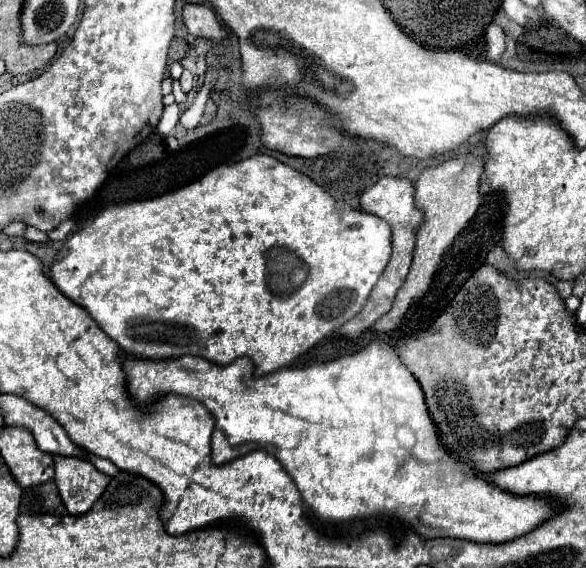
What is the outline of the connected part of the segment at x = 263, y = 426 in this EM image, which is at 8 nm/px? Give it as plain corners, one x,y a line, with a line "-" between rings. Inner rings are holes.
372,340
368,346
364,346
362,350
330,360
330,362
318,362
318,364
310,364
306,368
296,368
296,366
284,366
272,374
262,374
262,376
254,376
254,364
248,358
238,358
228,366
218,366
214,362
208,362
200,356
178,356
178,358
166,358
166,360
144,360
144,358
136,358
132,354
124,354
122,356
122,370
128,382
128,396
132,400
132,404
138,410
148,410
158,398
174,394
174,396
184,396
184,398
192,398
196,402
200,402
202,406
206,406
206,410
212,414
214,418
214,430
212,430
212,464
228,464
244,454
256,452
256,450
264,450
268,454
272,454
282,468
288,472
288,476
294,480
302,502
308,510
312,510
312,514
322,520
322,522
330,522
330,524
342,524
342,522
350,522
350,520
366,520
366,518
374,518
374,516
390,516
400,520
402,524
408,524
408,528
412,528
420,538
460,538
460,540
468,540
468,542
476,542
476,544
504,544
516,538
522,538
524,534
532,532
534,528
542,526
542,522
554,518
560,512
560,504
550,498
550,496
514,496
512,492
506,490
498,490
496,484
492,484
488,478
480,476
478,470
472,470
472,466
460,466
460,462
456,462
456,458
448,458
448,454
444,454
444,446
440,446
440,438
436,438
436,426
432,426
432,420
428,418
428,406
424,406
424,390
420,390
420,384
416,382
416,378
412,378
410,370
400,362
396,350
386,342
386,340

